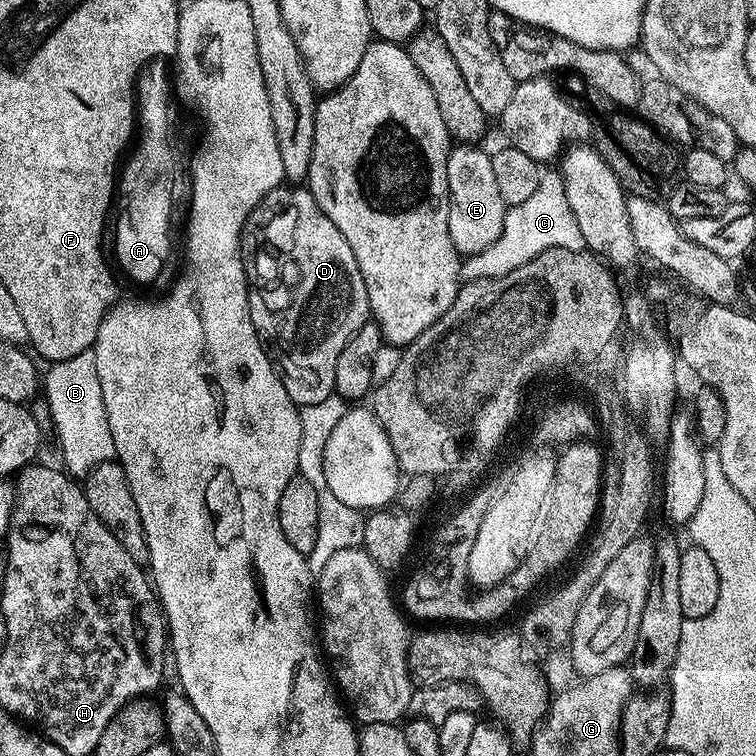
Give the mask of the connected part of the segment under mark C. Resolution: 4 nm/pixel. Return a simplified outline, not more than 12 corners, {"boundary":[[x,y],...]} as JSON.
{"boundary":[[556,170],[505,211],[465,281],[502,278],[551,248],[585,251]]}

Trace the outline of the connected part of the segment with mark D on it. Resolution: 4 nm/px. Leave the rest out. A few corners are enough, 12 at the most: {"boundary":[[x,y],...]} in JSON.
{"boundary":[[307,187],[266,194],[248,309],[297,406],[369,323],[350,242]]}

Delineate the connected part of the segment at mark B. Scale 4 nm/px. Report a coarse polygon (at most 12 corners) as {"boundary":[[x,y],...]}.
{"boundary":[[94,351],[55,361],[42,394],[83,478],[116,460]]}

